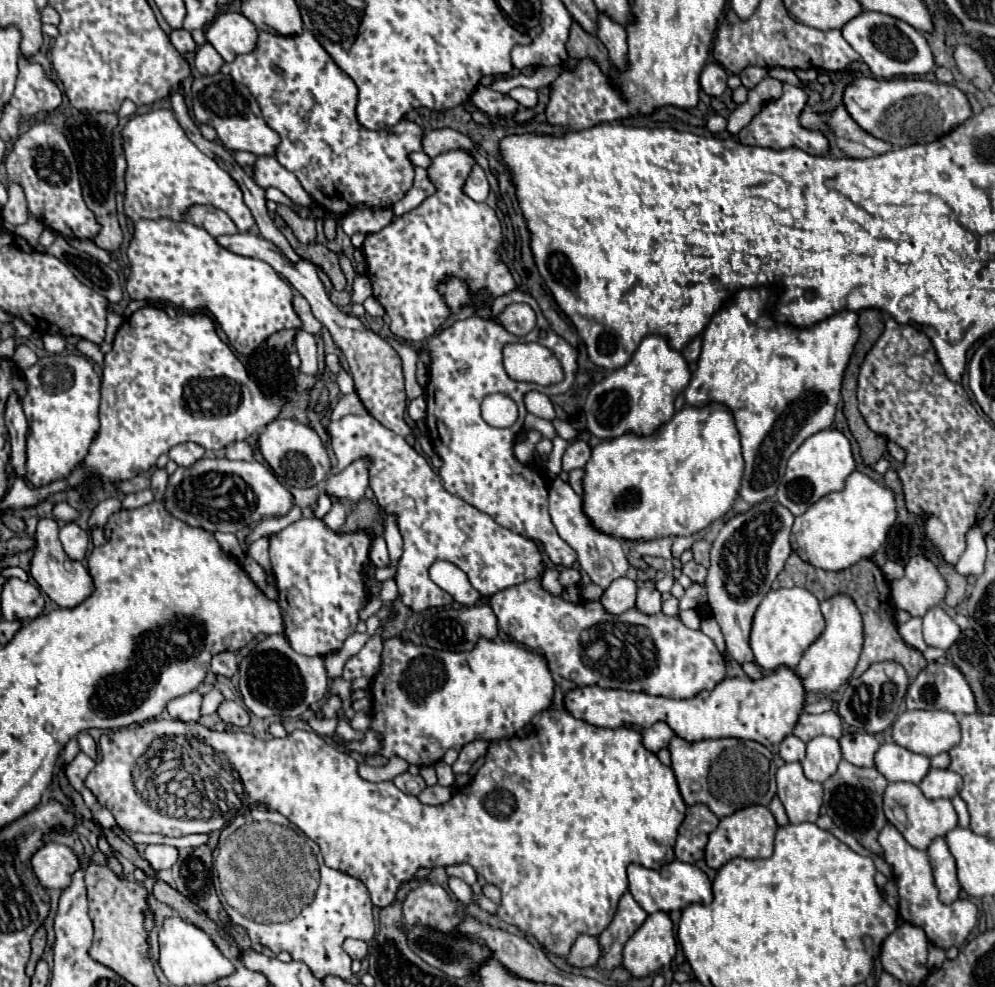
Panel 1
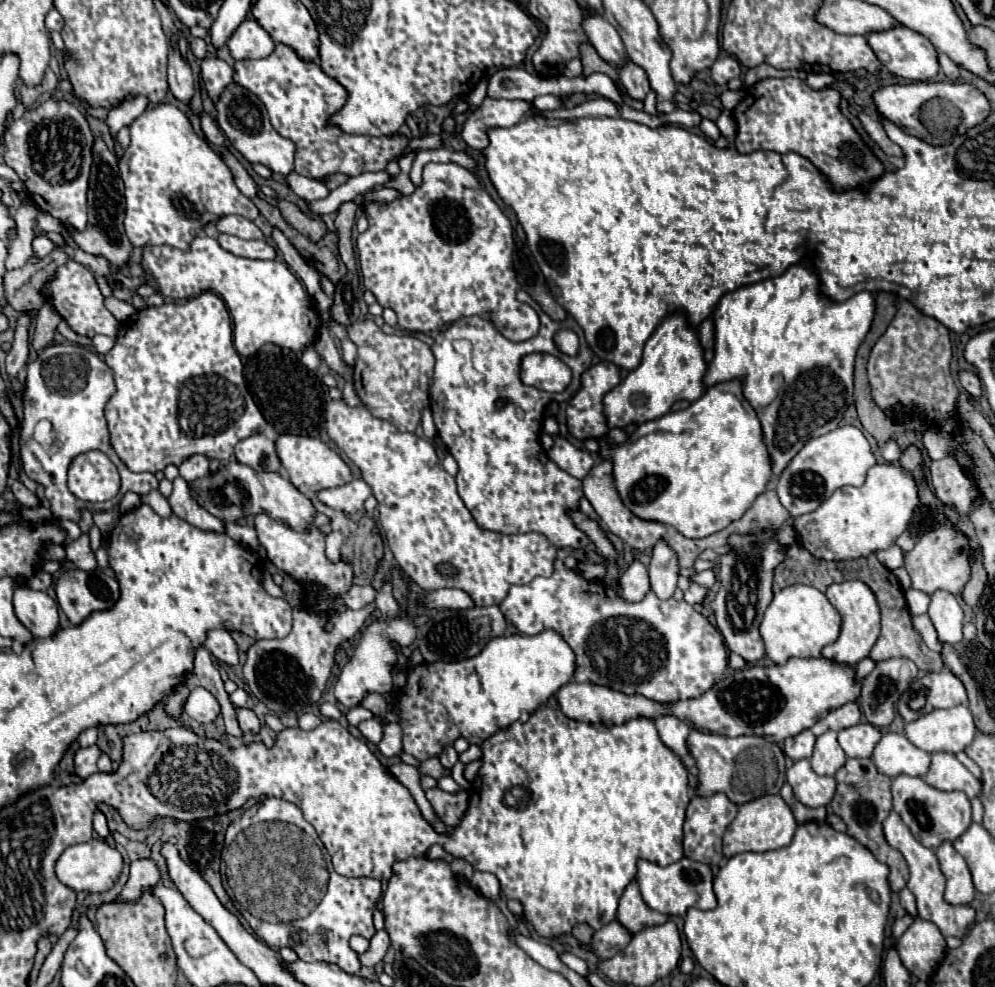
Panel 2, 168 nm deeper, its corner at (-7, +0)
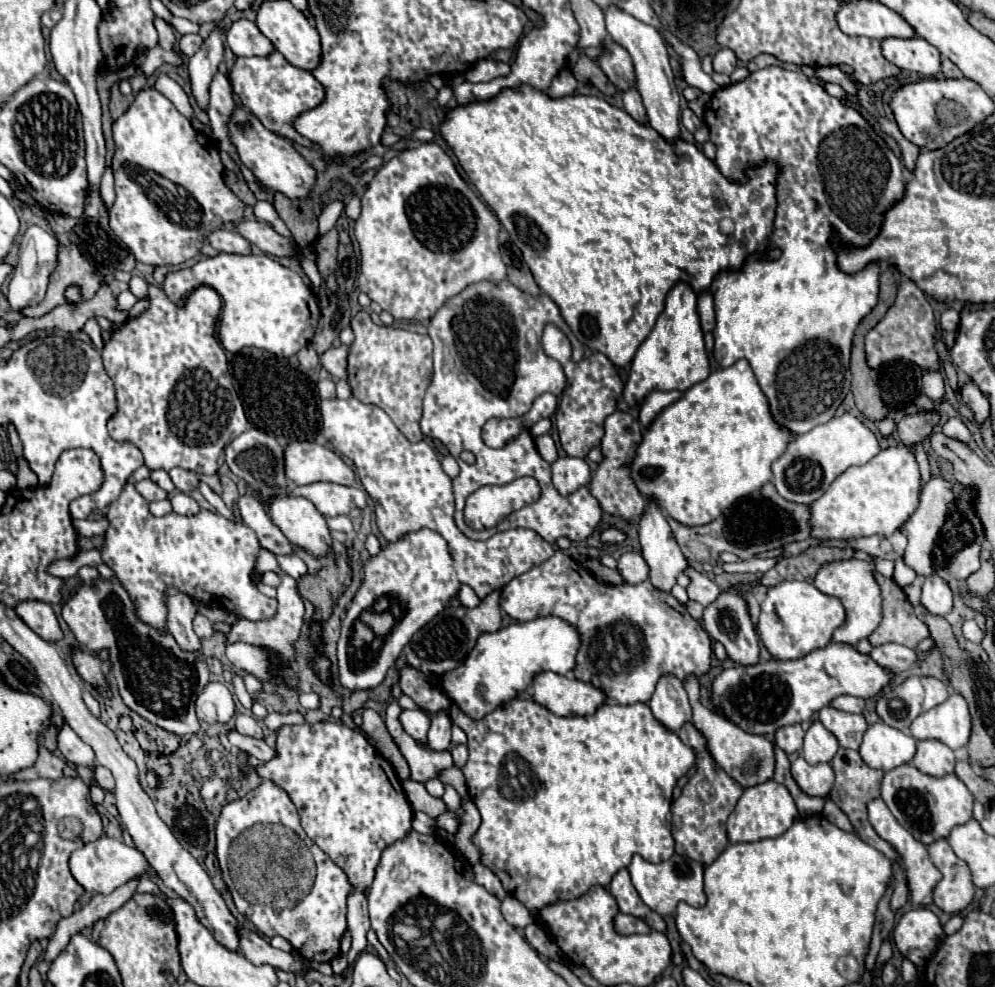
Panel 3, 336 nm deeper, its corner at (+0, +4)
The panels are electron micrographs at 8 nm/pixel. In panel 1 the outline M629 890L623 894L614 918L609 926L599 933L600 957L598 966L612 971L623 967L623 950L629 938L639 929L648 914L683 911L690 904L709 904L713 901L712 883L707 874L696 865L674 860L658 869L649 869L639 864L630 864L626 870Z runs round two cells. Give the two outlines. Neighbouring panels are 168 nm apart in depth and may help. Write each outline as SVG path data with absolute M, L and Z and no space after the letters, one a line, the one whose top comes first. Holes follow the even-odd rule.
M674 860L658 869L649 869L639 864L630 864L626 870L629 890L633 899L647 912L670 913L683 911L690 904L709 904L713 901L712 883L707 874L696 865Z
M625 892L609 926L599 933L599 967L608 971L623 967L624 946L643 925L647 916L647 912L637 904L631 893Z

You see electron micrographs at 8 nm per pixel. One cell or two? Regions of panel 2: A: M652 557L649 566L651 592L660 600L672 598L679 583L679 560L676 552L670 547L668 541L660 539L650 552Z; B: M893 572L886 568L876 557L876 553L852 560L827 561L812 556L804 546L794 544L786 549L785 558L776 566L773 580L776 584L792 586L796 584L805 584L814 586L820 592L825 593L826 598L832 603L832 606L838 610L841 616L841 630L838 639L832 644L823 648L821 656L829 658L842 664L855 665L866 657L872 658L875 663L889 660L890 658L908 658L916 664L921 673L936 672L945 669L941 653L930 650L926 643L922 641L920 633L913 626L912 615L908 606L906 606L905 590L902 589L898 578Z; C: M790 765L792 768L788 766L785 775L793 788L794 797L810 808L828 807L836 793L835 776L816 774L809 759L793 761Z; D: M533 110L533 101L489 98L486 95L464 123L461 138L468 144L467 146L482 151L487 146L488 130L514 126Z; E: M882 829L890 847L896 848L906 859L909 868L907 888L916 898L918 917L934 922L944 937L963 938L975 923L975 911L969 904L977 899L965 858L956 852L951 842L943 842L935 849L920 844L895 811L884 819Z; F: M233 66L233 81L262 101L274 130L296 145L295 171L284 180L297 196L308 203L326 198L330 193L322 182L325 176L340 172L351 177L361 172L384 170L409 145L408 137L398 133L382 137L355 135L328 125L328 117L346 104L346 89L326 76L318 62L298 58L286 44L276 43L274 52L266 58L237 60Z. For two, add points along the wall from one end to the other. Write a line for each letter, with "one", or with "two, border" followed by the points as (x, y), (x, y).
A: one
B: two, border (825, 592), (834, 582), (860, 579), (874, 594), (880, 613), (880, 631), (869, 656)
C: one
D: one
E: two, border (935, 849), (934, 853), (938, 867), (944, 876), (942, 896), (954, 905), (968, 905)
F: two, border (294, 171), (308, 177), (321, 181)

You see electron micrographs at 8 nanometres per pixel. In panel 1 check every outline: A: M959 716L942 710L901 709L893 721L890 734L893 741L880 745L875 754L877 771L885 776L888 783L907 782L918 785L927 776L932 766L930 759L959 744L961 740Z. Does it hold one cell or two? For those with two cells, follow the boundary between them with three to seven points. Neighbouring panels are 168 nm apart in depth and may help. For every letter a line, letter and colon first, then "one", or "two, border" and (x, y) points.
A: two, border (893, 741), (912, 751), (930, 758)

